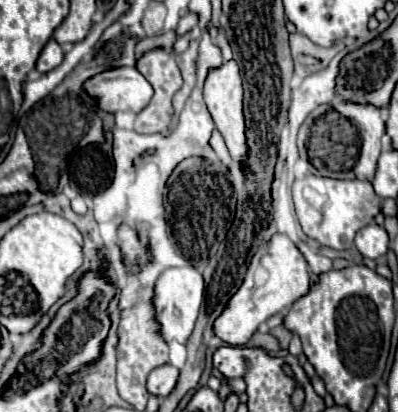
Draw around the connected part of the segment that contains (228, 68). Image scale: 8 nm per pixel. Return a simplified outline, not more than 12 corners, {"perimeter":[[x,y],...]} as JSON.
{"perimeter":[[234,59],[208,69],[204,101],[230,155],[248,157]]}

